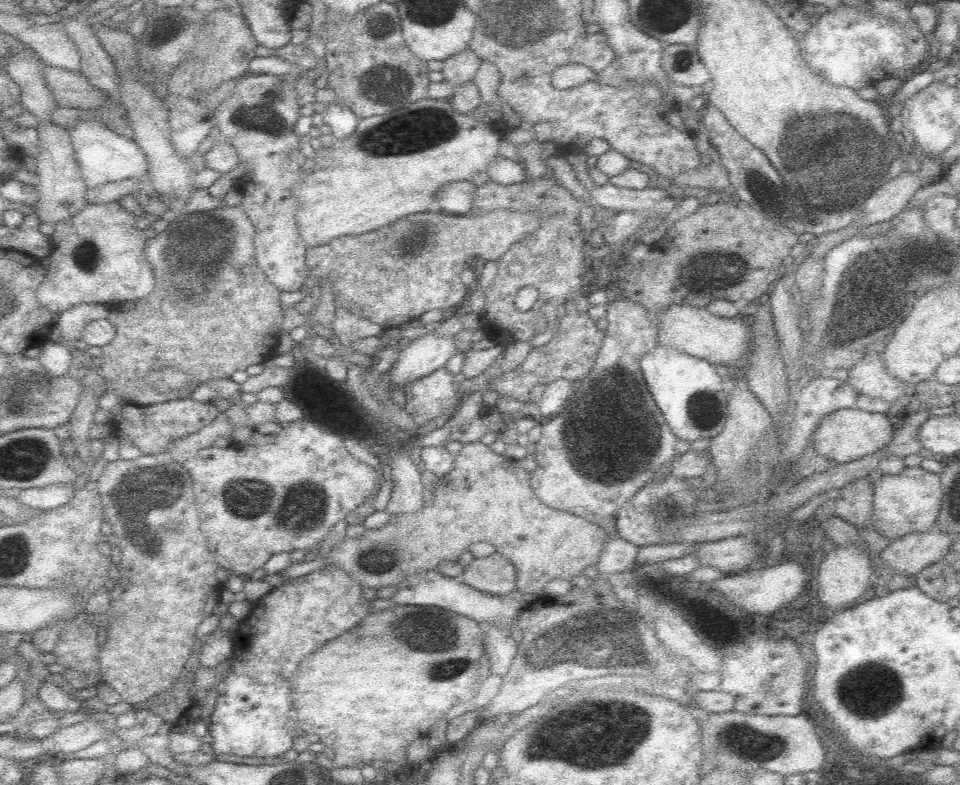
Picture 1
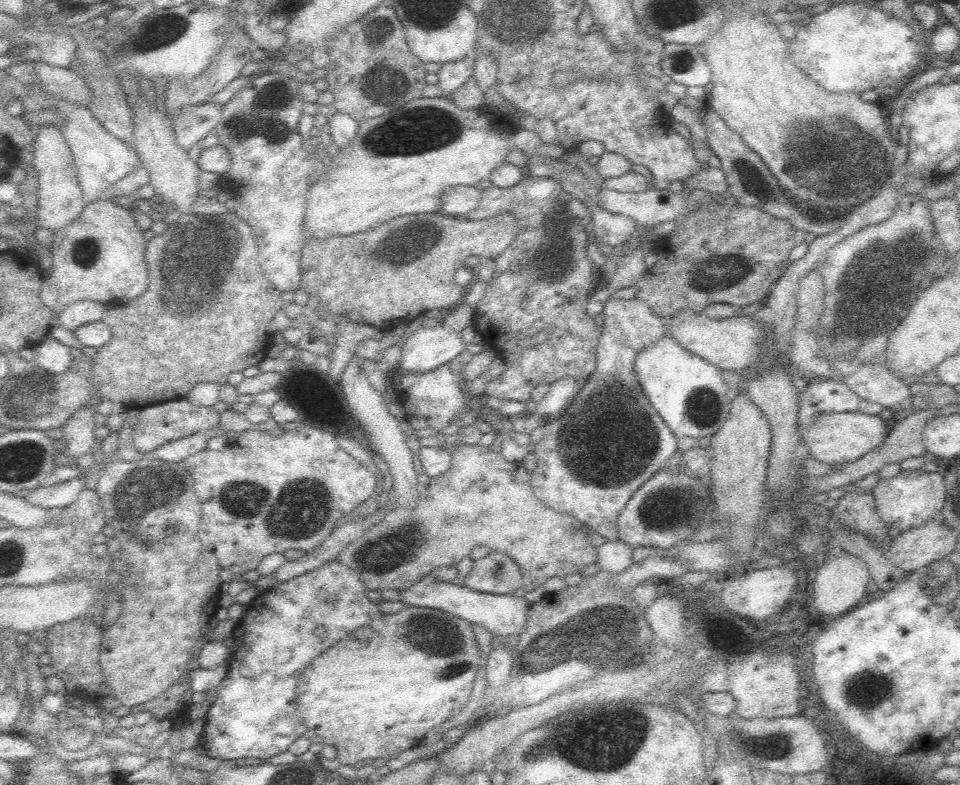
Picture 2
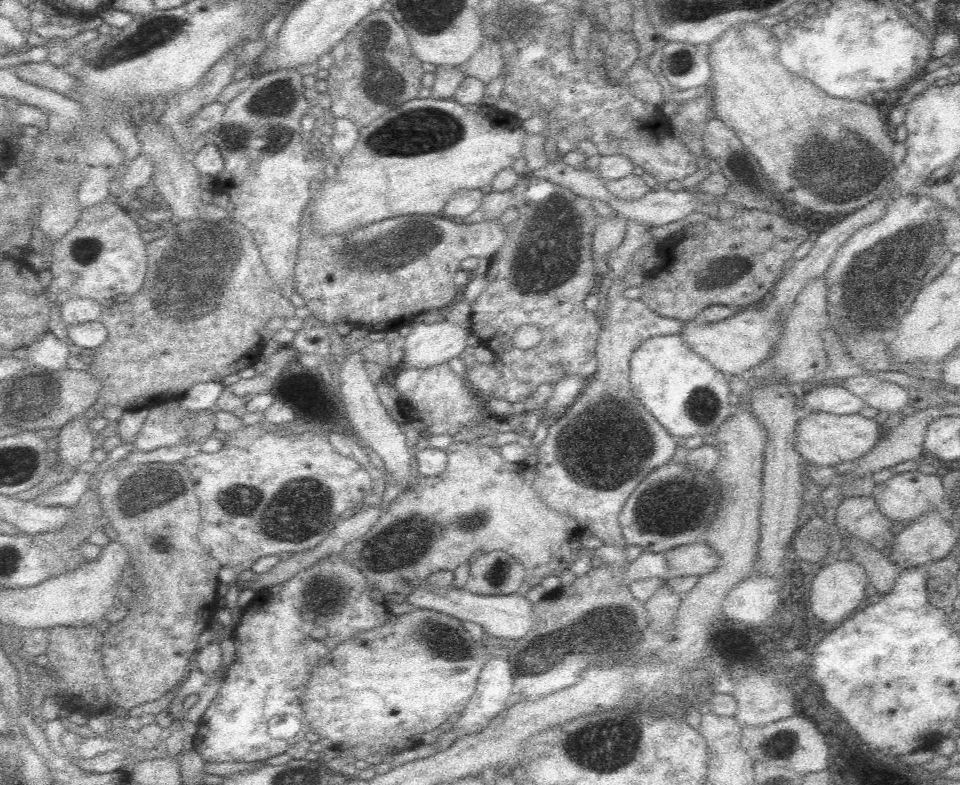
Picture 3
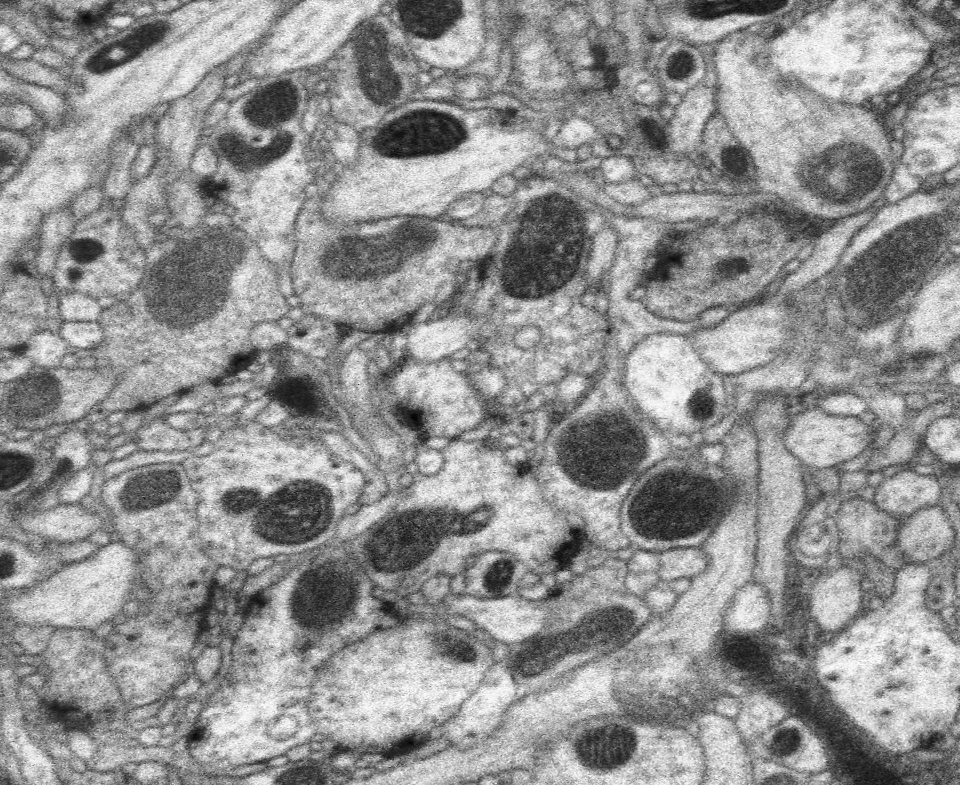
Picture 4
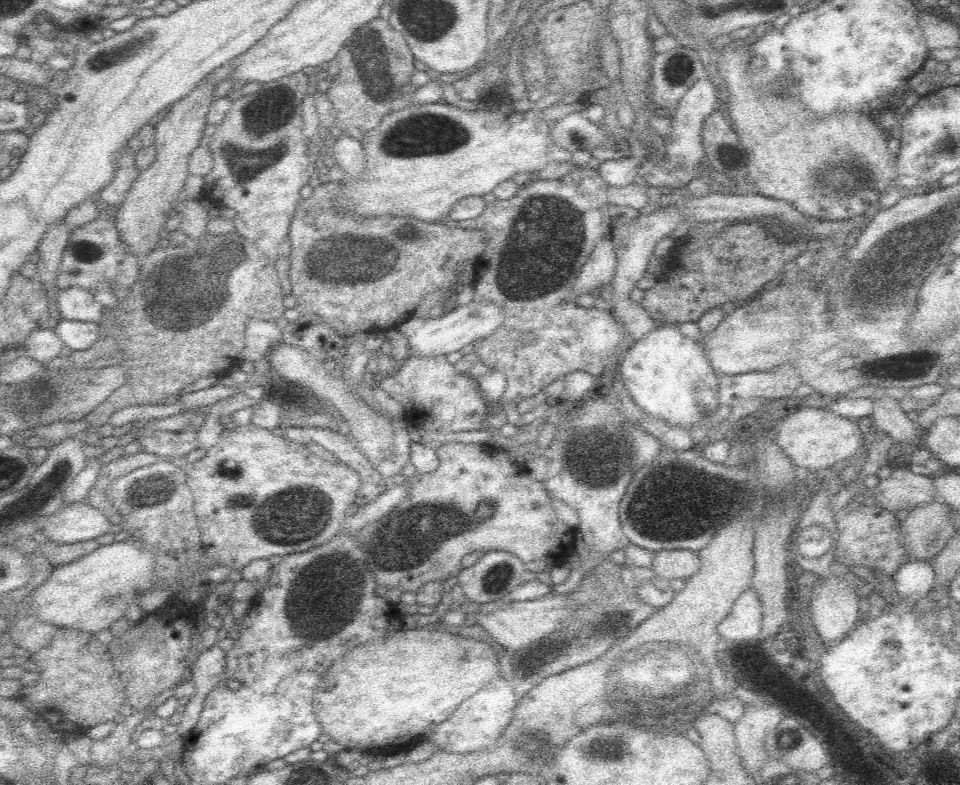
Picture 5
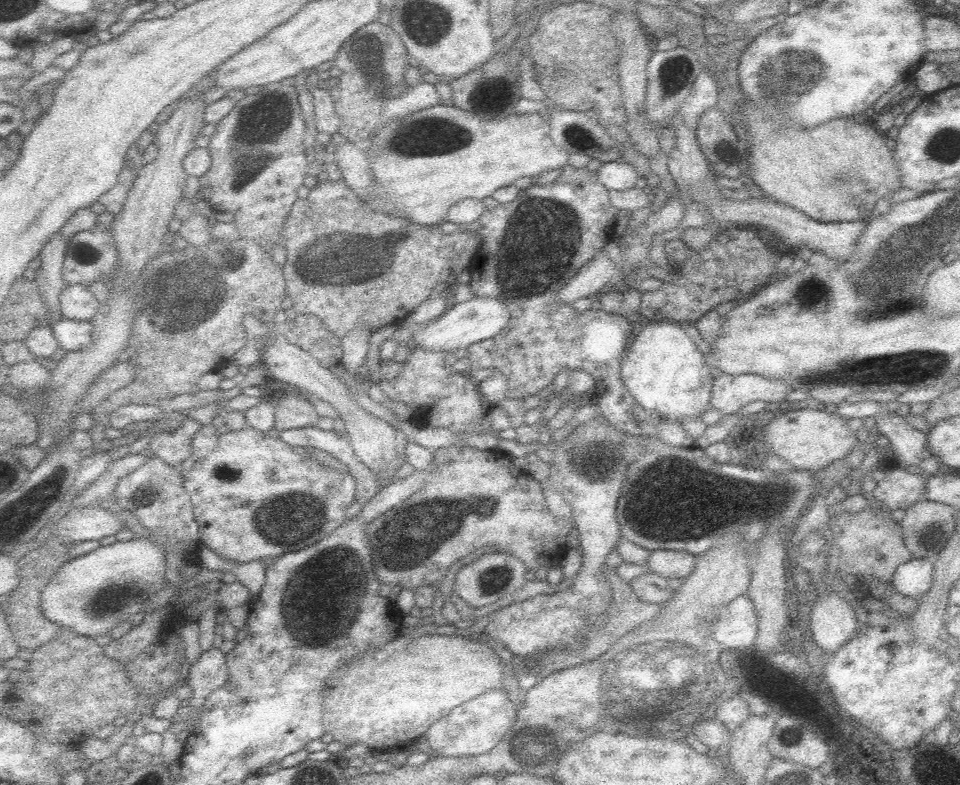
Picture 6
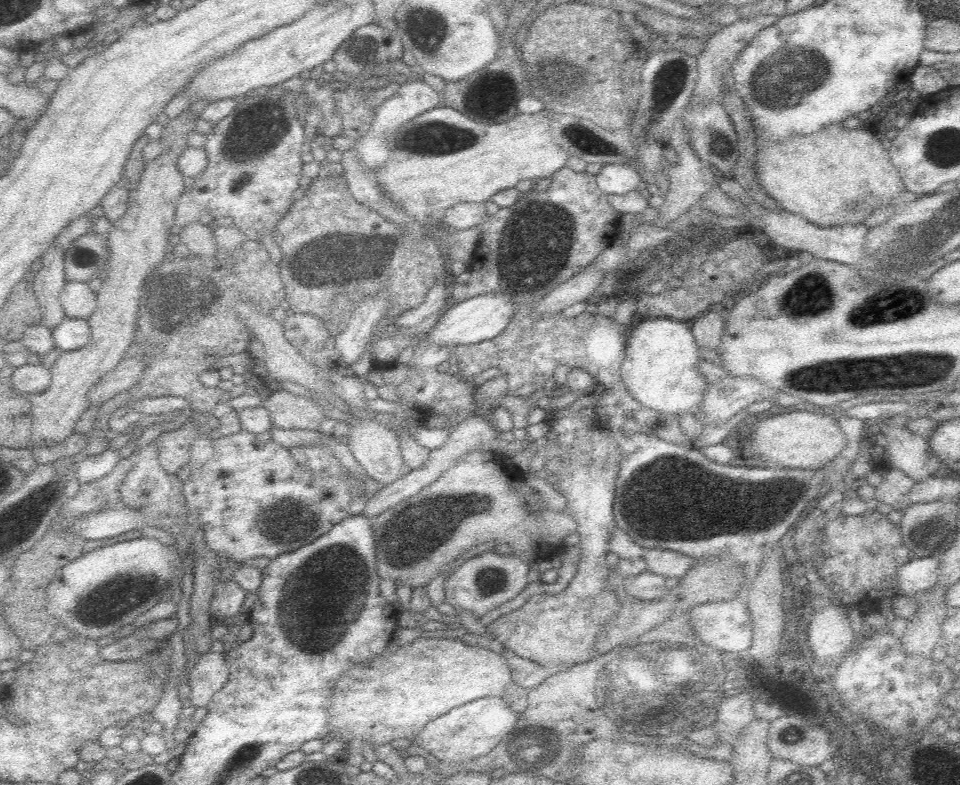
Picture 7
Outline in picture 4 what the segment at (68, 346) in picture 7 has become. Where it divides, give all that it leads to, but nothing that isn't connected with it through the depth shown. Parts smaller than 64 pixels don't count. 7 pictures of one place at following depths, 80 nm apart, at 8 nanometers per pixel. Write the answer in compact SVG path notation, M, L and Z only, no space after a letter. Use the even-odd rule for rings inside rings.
M58 321L55 331L66 341L69 346L78 348L79 351L97 347L103 339L102 327L97 321L71 322Z

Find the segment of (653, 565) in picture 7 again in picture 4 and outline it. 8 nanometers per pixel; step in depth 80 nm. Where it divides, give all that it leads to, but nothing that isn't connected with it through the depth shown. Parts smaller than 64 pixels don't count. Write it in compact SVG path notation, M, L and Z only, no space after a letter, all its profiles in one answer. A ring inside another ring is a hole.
M676 548L659 554L660 566L655 572L659 580L672 582L678 578L698 576L706 568L706 553L702 548Z

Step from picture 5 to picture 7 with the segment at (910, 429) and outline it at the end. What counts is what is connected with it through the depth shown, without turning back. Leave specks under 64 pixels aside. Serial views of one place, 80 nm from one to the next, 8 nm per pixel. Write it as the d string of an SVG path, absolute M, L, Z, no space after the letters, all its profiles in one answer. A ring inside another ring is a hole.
M888 426L884 428L884 434L890 440L890 446L885 448L888 462L914 482L924 480L928 476L928 442L922 436L912 434L906 426Z

